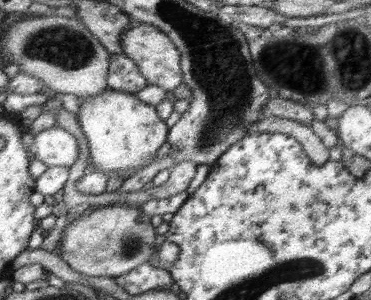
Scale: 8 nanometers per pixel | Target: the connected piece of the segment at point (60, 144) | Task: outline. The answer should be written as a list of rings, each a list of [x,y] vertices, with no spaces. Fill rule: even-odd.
[[[57,125],[33,135],[30,149],[48,167],[71,167],[79,159],[77,139]]]

